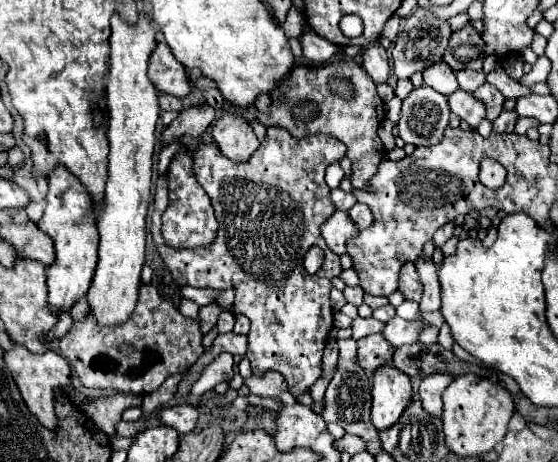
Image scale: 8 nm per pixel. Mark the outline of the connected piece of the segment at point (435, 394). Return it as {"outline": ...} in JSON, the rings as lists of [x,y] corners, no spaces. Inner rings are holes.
{"outline":[[[431,374],[429,378],[425,378],[419,384],[419,398],[429,414],[441,416],[441,412],[443,412],[441,394],[451,384],[451,380],[453,380],[451,374]]]}

